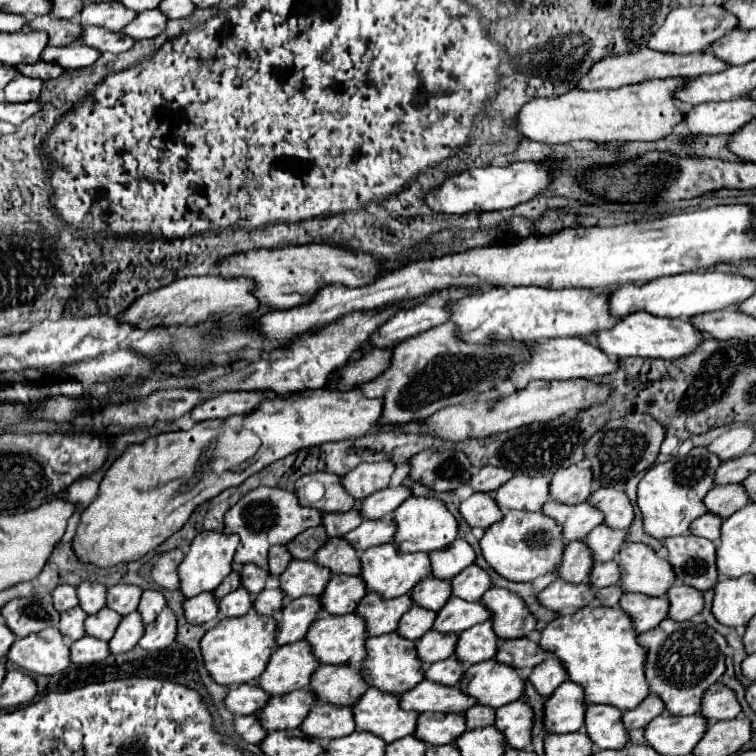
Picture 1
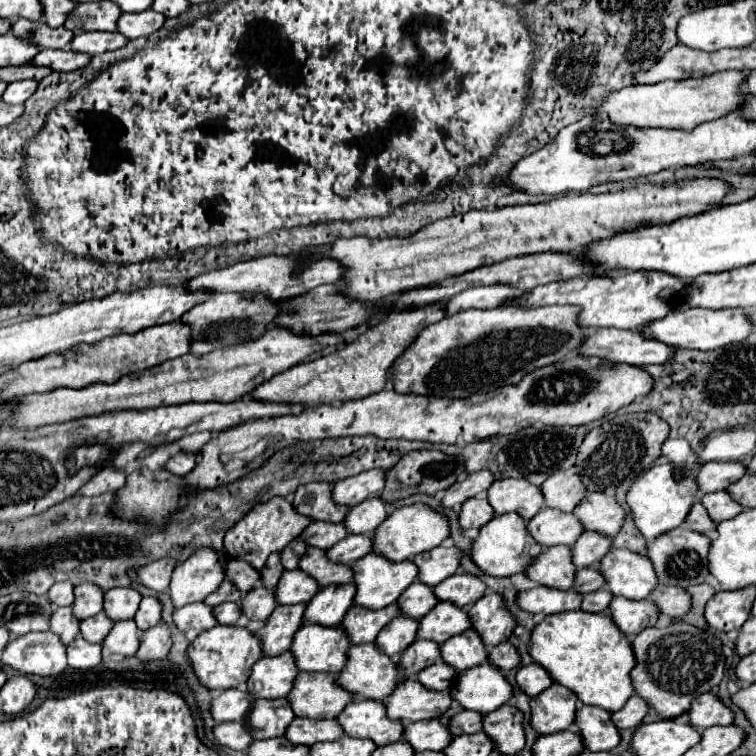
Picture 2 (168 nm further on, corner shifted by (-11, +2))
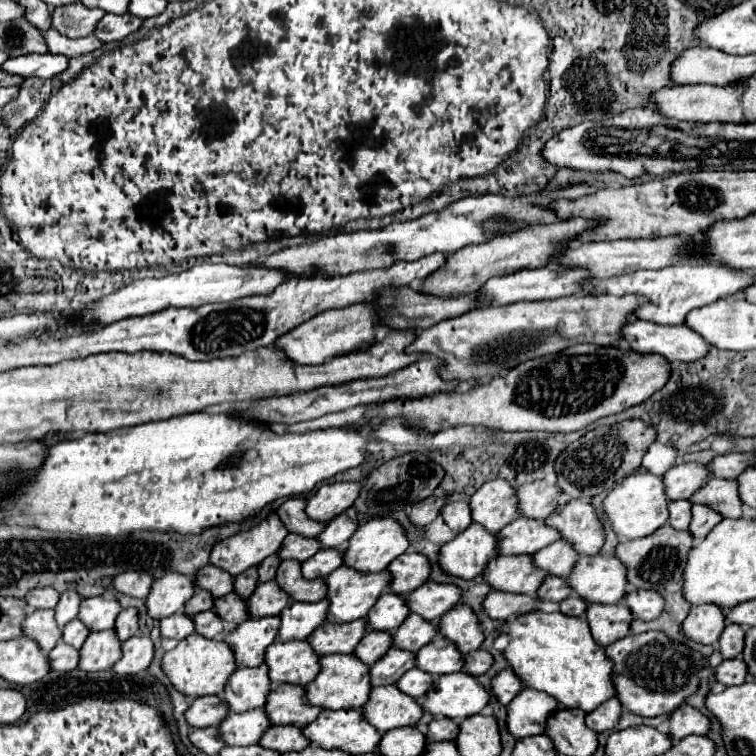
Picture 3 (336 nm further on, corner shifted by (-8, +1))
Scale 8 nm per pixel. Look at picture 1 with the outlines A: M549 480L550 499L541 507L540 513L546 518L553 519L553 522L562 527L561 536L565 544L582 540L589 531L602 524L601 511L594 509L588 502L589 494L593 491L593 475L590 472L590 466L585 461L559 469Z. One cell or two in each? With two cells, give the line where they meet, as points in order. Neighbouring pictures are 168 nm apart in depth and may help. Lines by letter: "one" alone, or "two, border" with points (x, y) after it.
A: two, border (550, 498), (567, 504), (587, 502)

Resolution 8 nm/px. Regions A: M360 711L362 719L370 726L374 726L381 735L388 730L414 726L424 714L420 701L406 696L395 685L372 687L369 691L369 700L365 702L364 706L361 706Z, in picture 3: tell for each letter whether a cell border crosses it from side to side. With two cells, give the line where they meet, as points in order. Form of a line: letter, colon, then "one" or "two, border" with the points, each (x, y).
A: one

